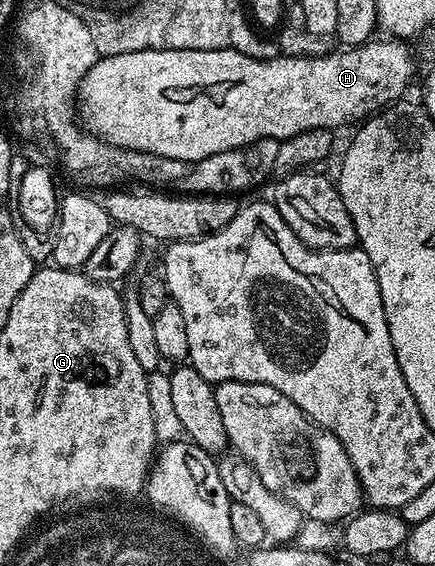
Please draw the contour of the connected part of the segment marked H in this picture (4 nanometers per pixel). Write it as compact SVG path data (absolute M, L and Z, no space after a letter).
M374 38L367 44L316 57L278 54L266 60L256 60L230 46L215 50L156 48L102 56L95 60L81 80L79 116L84 127L106 144L182 162L196 162L220 152L234 152L236 148L245 148L258 140L282 142L316 128L337 130L340 124L364 121L404 97L401 95L413 76L413 52L405 45L408 43L400 39L381 39L385 40Z

